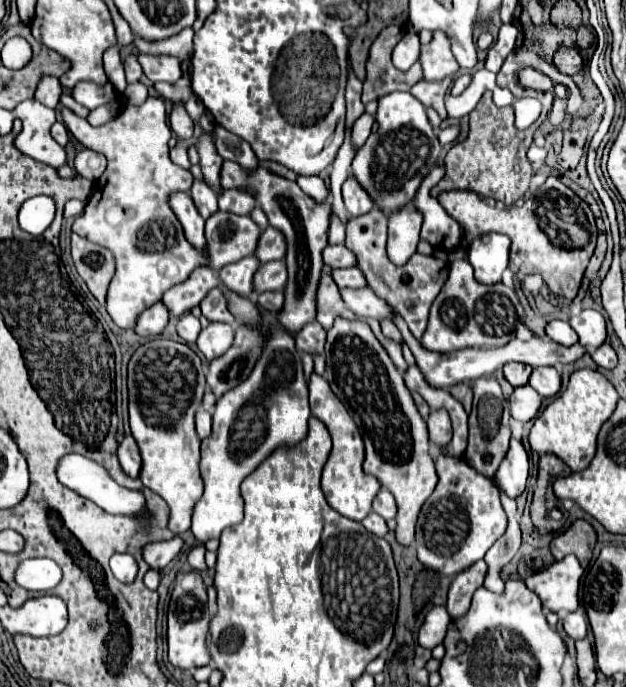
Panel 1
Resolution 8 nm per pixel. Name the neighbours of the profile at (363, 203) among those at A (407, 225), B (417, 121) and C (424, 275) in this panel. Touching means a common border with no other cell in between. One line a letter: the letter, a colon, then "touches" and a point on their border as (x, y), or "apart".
A: apart
B: touches (363, 187)
C: touches (364, 213)

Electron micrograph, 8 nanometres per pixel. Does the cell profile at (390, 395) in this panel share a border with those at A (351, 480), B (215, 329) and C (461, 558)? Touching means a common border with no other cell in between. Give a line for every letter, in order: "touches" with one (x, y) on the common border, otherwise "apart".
A: touches (357, 427)
B: apart
C: touches (427, 498)

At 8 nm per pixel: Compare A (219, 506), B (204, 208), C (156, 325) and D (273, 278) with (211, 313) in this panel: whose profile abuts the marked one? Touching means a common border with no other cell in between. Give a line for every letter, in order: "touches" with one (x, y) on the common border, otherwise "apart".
A: touches (226, 304)
B: apart
C: apart
D: apart

